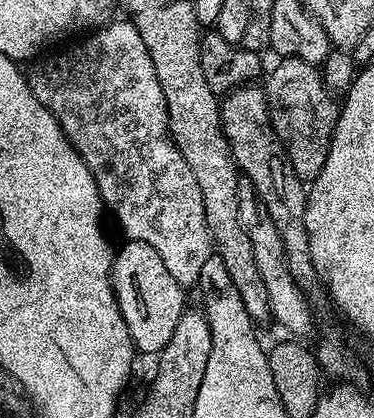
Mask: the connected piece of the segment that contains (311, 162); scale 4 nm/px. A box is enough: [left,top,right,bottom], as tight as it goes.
[265,59,340,181]

